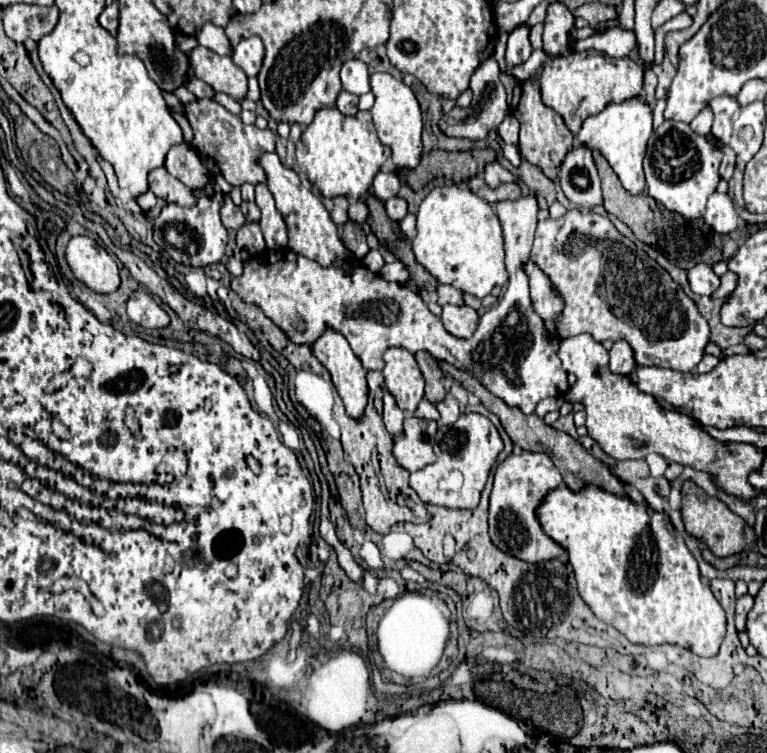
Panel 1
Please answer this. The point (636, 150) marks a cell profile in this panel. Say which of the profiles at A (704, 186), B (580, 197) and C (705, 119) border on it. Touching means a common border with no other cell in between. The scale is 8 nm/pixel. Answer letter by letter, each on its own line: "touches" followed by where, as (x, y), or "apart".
A: touches (642, 162)
B: touches (586, 146)
C: apart

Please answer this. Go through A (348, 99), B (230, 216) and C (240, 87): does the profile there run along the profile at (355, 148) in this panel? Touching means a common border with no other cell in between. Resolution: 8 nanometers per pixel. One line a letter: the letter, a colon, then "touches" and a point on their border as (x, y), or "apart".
A: touches (344, 114)
B: apart
C: apart

